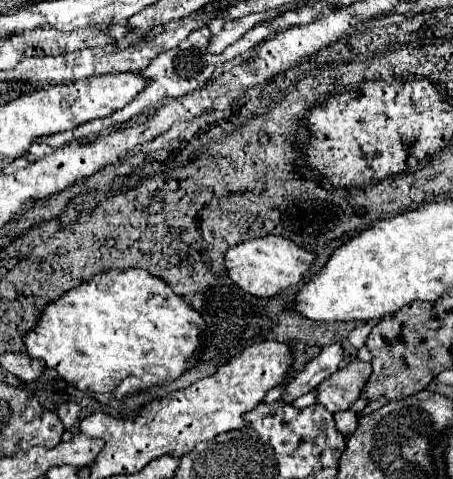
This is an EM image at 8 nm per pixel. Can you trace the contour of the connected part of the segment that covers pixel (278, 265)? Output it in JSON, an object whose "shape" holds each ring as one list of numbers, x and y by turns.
{"shape":[[263,236,263,238,251,238,237,246,231,246,225,252,225,268,227,276,247,294,253,296,275,296,281,290,299,284,303,274,313,266,315,256,303,248,299,248,295,242,283,236]]}

